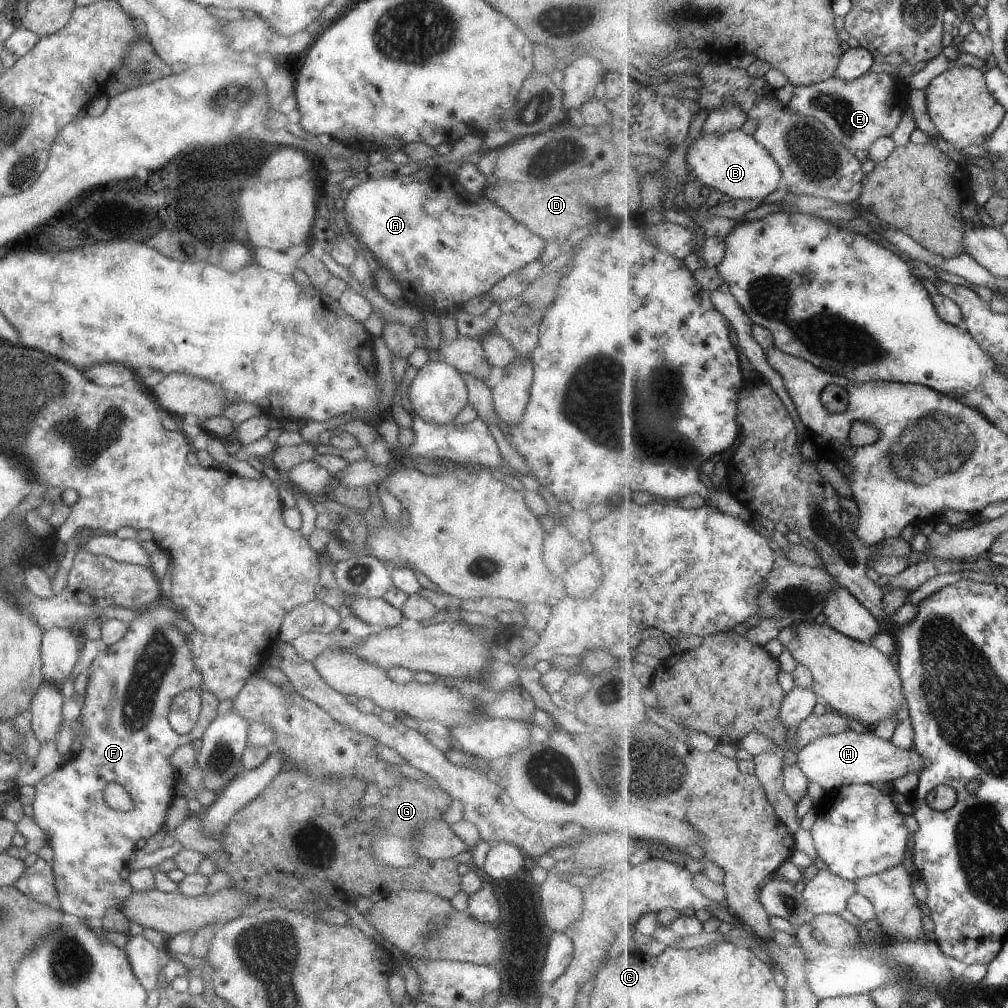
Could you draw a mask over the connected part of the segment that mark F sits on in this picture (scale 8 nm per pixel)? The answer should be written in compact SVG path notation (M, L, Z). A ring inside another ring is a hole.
M158 599L149 607L142 609L141 614L132 621L127 622L125 634L111 646L99 647L98 653L91 661L86 672L88 673L88 680L84 691L84 699L81 704L80 713L78 715L79 727L78 732L80 737L81 747L79 751L72 754L71 758L65 763L57 767L53 773L46 774L34 787L36 788L33 800L30 802L32 808L32 819L35 824L43 830L46 834L46 842L51 846L53 851L51 867L54 878L54 889L56 890L55 907L64 913L74 914L81 918L102 917L111 907L118 910L118 906L126 900L128 894L132 891L130 884L123 878L119 877L121 868L126 867L129 855L135 849L135 843L139 838L147 840L152 834L155 834L164 824L164 818L170 802L172 801L173 791L177 784L177 772L175 772L169 765L168 759L171 753L182 744L190 743L194 739L201 739L203 731L209 726L209 723L216 717L215 709L217 708L218 700L209 692L201 691L201 675L194 667L191 660L188 647L186 646L185 634L178 632L171 624L170 620L179 619L180 614L169 605L168 602L163 602ZM193 689L199 694L200 711L195 726L186 735L179 735L169 726L167 721L167 712L169 712L169 705L171 700L184 690ZM114 782L119 784L125 792L128 793L132 802L132 808L127 811L118 811L111 809L103 801L103 788Z

